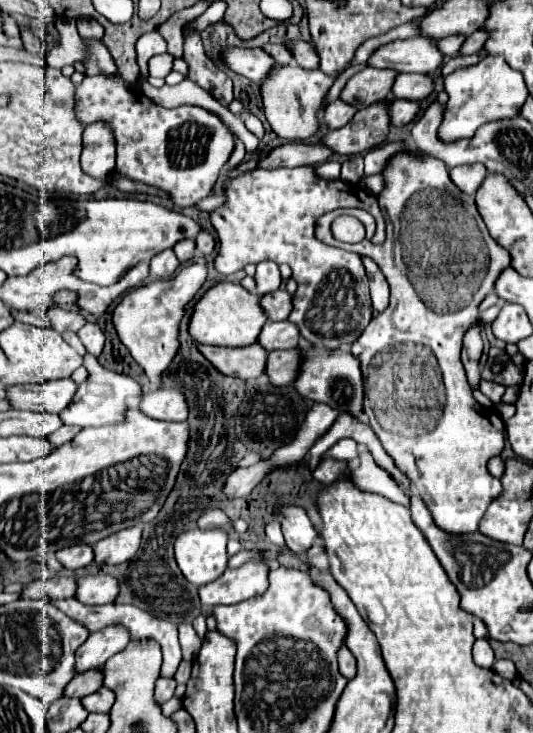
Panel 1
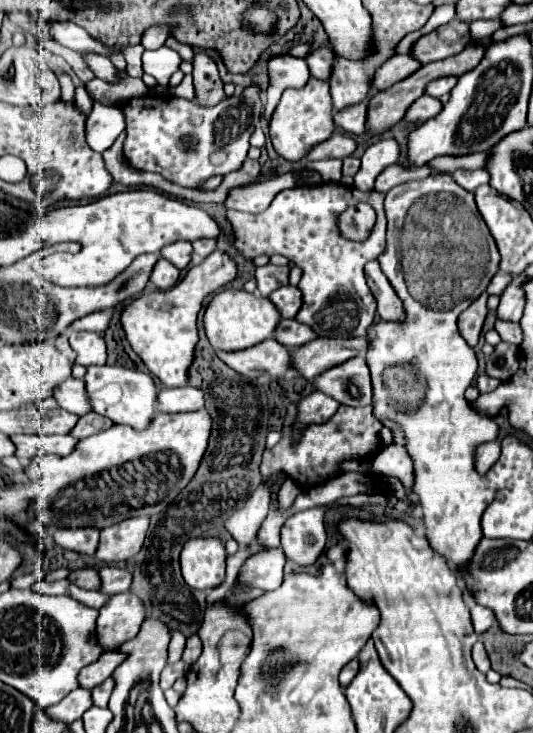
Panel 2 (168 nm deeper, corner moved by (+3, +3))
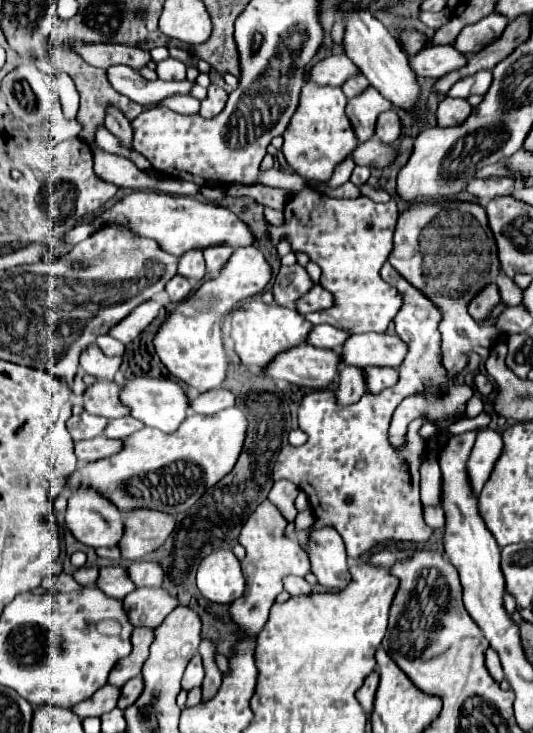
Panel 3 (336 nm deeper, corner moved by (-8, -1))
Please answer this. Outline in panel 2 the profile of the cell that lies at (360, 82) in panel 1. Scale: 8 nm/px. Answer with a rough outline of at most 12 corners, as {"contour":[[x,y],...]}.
{"contour":[[410,54],[392,56],[374,74],[372,90],[386,90],[420,68]]}

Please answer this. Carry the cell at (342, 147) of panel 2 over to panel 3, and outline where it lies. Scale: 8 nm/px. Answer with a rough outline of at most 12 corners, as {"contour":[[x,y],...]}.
{"contour":[[363,142],[351,154],[355,164],[387,168],[397,158],[397,148]]}

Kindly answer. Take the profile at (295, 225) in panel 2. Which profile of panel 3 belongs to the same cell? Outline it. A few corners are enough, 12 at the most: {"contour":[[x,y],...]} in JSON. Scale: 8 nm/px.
{"contour":[[311,188],[285,204],[287,236],[323,270],[333,308],[305,316],[349,334],[403,306],[379,274],[399,208]]}

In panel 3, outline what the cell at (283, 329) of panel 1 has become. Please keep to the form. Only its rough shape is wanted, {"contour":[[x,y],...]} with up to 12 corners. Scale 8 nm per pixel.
{"contour":[[327,324],[315,326],[307,338],[317,348],[341,350],[347,332]]}

